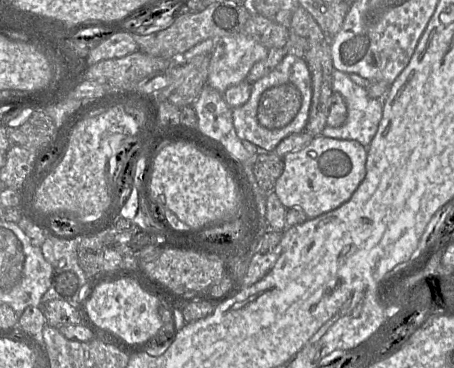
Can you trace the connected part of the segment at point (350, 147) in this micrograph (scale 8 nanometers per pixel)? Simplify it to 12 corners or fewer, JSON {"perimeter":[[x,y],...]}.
{"perimeter":[[316,136],[283,157],[273,192],[308,219],[365,178],[367,148]]}

